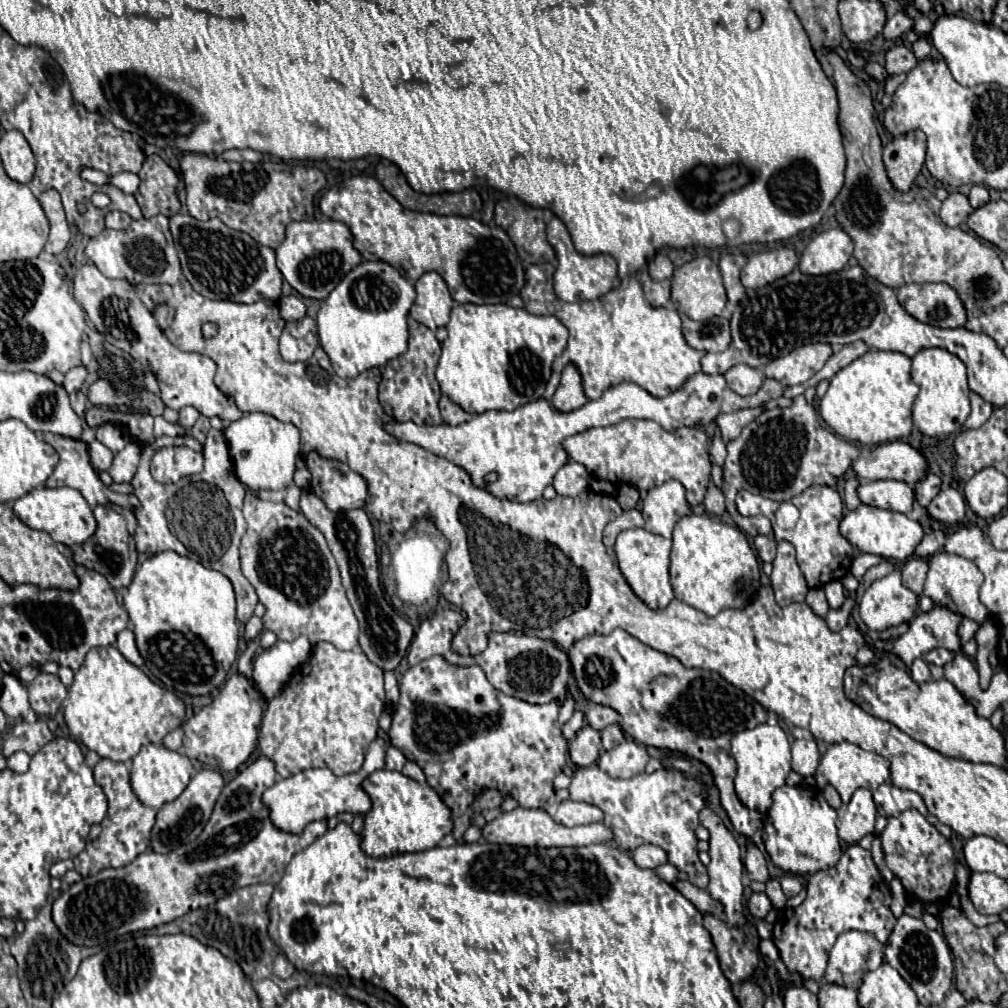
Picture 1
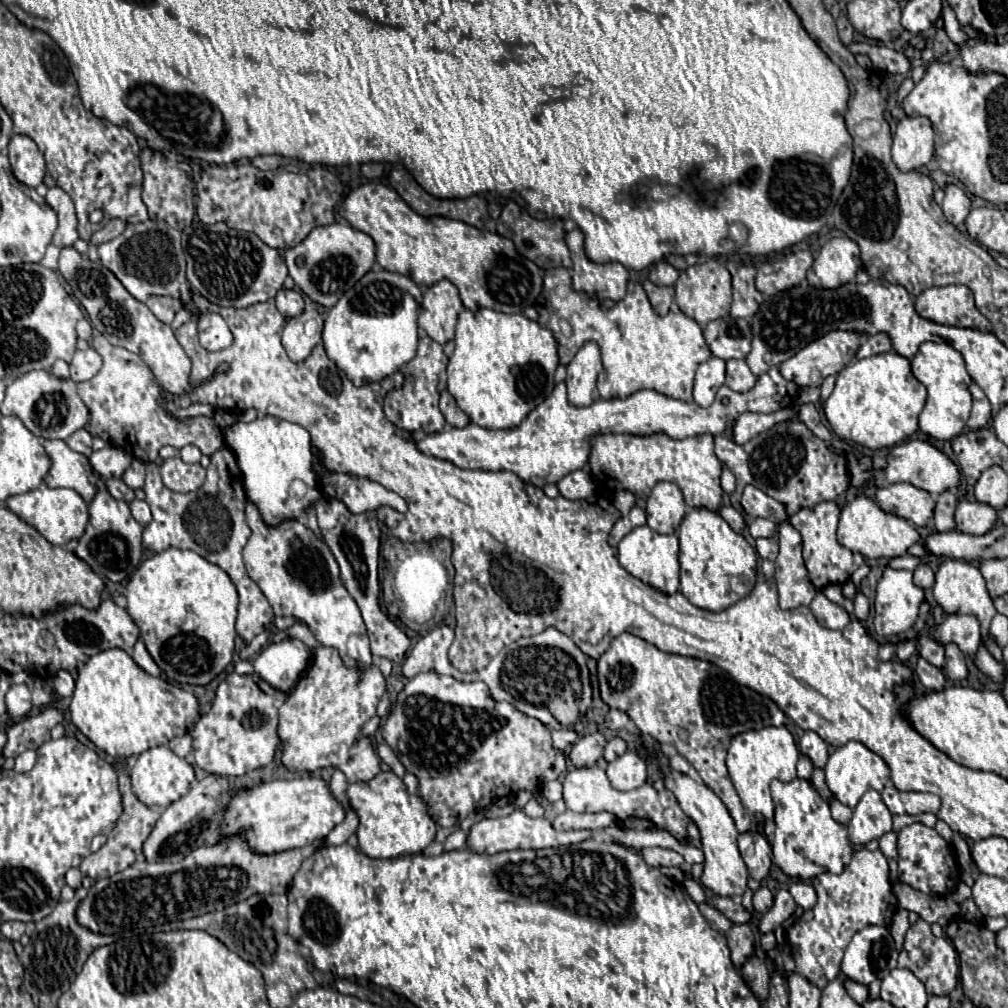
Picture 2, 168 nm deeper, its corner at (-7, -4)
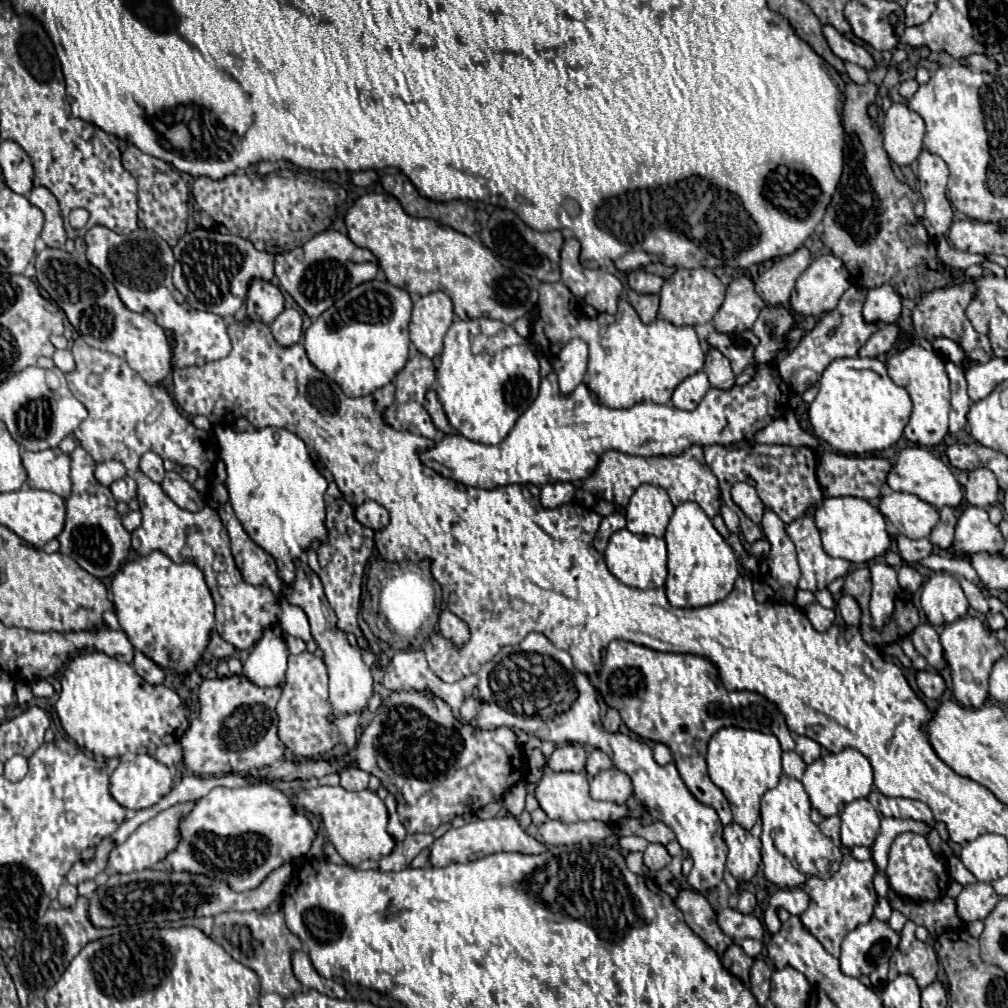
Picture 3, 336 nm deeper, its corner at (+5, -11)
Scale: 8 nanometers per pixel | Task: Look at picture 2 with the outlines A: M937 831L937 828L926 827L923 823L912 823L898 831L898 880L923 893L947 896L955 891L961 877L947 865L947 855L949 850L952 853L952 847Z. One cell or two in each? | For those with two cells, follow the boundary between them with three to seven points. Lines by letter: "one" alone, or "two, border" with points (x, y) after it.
A: one

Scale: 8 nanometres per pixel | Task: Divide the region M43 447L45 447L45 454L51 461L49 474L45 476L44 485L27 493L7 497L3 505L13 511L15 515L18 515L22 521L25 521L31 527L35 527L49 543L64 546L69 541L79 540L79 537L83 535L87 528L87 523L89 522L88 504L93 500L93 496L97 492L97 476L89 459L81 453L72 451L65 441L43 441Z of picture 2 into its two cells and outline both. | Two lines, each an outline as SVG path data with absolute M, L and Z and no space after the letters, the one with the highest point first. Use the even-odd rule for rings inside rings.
M43 441L43 447L51 461L44 485L49 488L73 489L85 504L89 504L97 492L97 476L89 459L72 451L65 441Z
M43 485L27 493L7 497L3 505L18 515L22 521L35 527L49 543L57 546L79 540L89 522L88 504L85 504L79 493L68 488L49 488Z

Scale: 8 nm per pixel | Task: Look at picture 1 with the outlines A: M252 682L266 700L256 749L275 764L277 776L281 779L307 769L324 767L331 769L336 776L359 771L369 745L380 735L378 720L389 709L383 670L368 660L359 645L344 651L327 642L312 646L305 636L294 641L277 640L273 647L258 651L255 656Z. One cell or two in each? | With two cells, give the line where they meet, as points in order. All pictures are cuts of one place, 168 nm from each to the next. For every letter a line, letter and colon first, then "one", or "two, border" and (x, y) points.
A: two, border (313, 646), (308, 660), (290, 676), (277, 693), (266, 701)

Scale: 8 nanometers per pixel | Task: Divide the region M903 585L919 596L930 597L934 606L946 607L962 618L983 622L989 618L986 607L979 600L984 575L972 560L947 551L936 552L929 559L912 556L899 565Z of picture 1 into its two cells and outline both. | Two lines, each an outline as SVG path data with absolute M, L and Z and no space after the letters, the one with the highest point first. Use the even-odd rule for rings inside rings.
M947 551L936 552L928 559L929 571L924 583L923 596L930 597L934 606L946 607L960 614L962 618L983 622L989 618L986 607L979 600L979 589L984 581L984 575L972 560Z
M912 556L899 565L903 585L916 595L923 596L924 583L929 571L928 559Z

